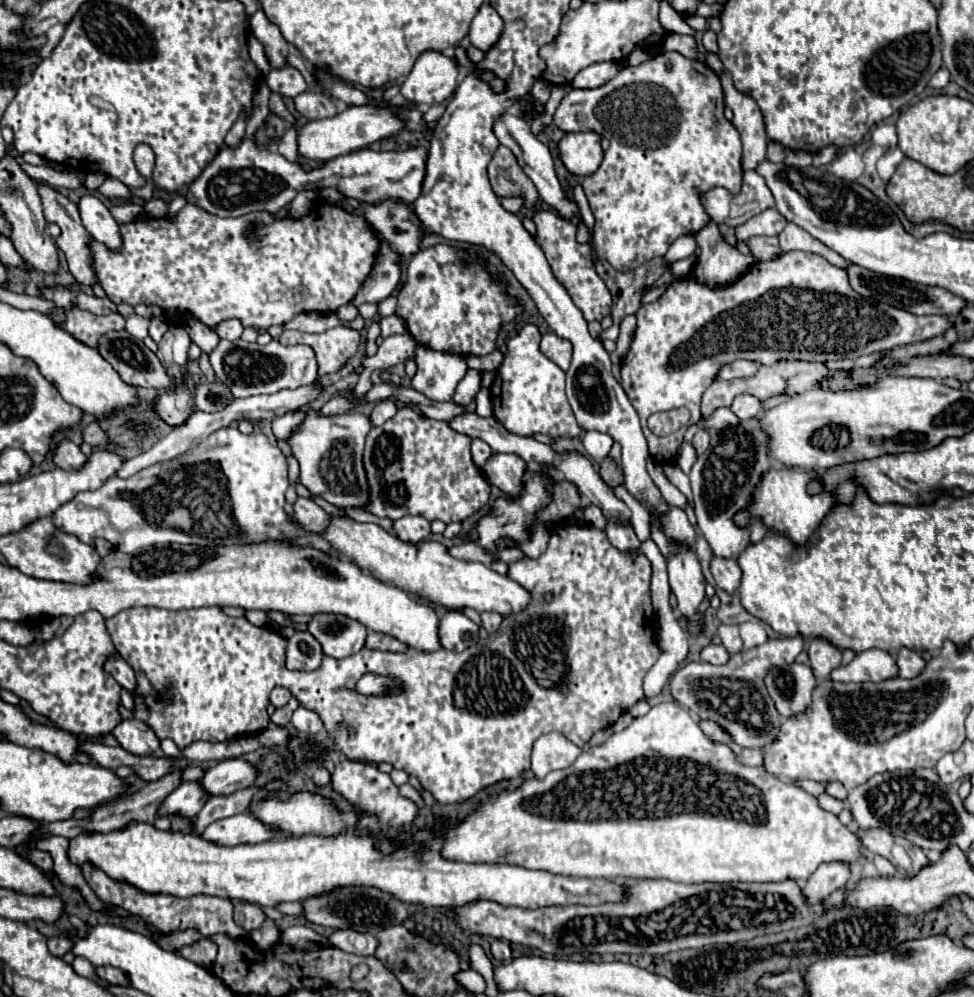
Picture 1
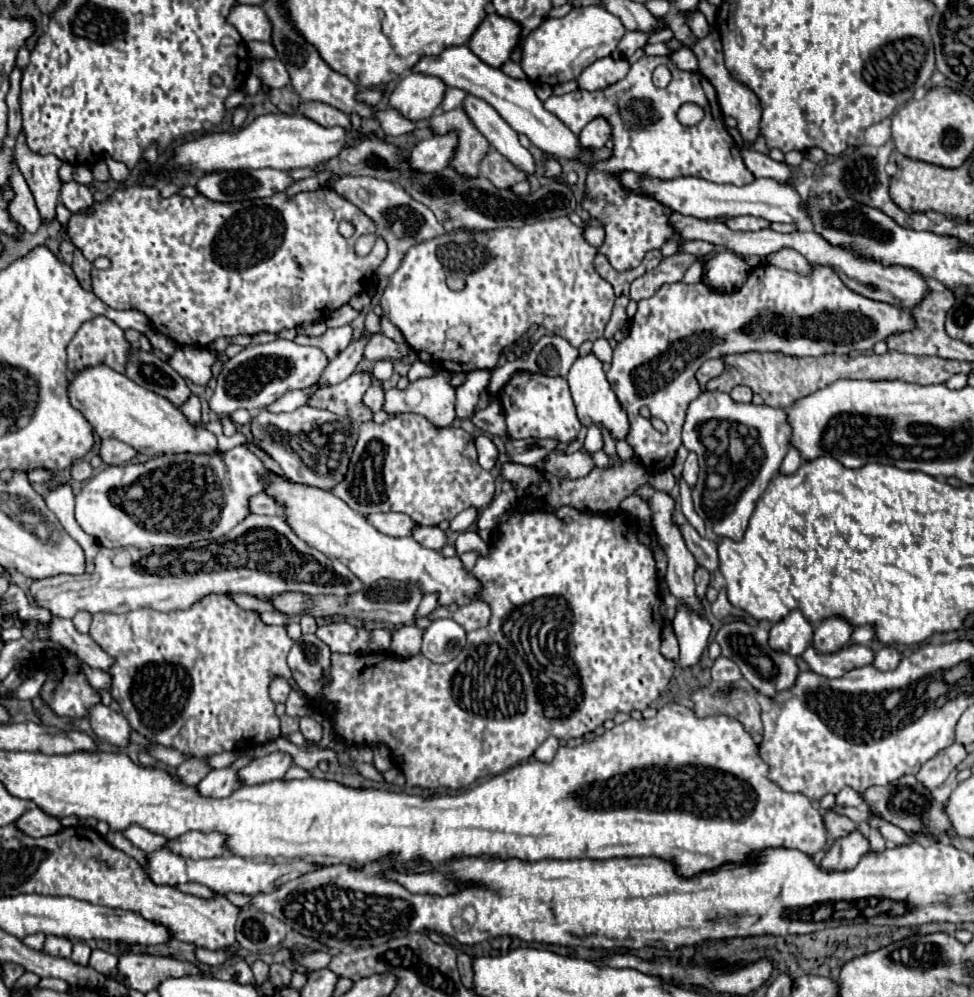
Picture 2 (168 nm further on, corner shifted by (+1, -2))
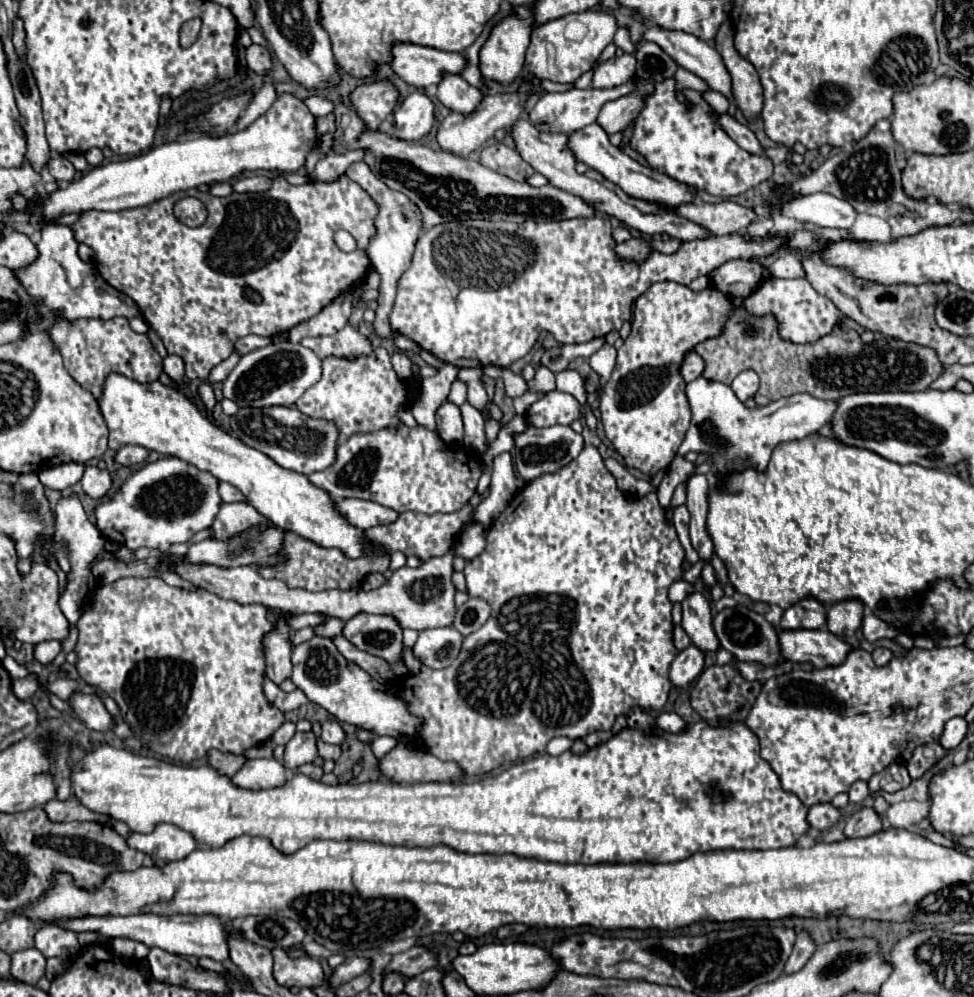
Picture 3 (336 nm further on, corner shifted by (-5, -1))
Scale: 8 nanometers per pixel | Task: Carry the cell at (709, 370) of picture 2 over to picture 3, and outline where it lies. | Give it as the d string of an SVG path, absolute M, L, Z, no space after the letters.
M690 352L690 356L686 356L686 360L684 360L682 376L684 376L686 382L692 382L692 380L696 380L696 378L702 376L704 368L706 368L706 364L704 364L702 356L696 354L696 352Z

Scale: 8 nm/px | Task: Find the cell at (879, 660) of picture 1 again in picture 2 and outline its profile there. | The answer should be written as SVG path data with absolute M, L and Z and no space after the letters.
M812 645L802 653L802 659L808 663L810 671L834 679L842 677L846 671L860 667L860 665L870 665L874 661L874 653L870 647L864 645L846 645L840 651L834 653L816 653Z

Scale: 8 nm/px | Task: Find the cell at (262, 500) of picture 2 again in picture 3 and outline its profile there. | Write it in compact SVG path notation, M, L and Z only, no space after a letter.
M220 482L220 496L222 496L224 502L244 502L244 504L250 504L250 500L238 488L234 488L232 484L226 484L226 482Z

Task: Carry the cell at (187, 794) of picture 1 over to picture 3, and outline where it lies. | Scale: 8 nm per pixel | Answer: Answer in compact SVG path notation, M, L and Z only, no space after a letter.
M272 758L246 760L244 766L230 780L238 788L250 788L250 790L276 788L278 784L286 782L286 770L278 760Z

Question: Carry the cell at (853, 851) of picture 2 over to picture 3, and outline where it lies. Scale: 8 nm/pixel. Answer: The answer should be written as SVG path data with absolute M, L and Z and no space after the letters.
M862 808L854 812L844 826L846 838L868 838L882 830L882 820L872 808Z

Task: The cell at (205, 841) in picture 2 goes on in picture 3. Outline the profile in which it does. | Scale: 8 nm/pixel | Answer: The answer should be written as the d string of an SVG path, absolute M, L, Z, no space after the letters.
M158 824L158 828L152 834L132 832L126 842L130 848L136 848L144 854L154 854L164 862L184 860L198 846L192 834L174 828L172 824Z

